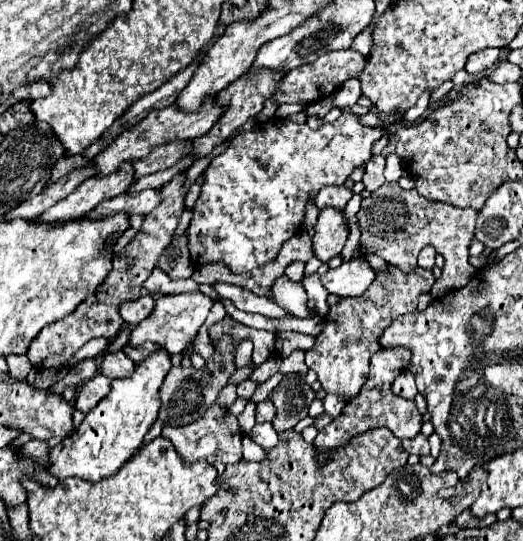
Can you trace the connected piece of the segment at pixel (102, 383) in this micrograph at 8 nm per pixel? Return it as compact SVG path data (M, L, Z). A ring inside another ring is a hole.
M95 374L89 382L85 382L75 398L75 410L87 414L101 398L107 396L111 388L111 380L107 376L101 376L101 374Z

